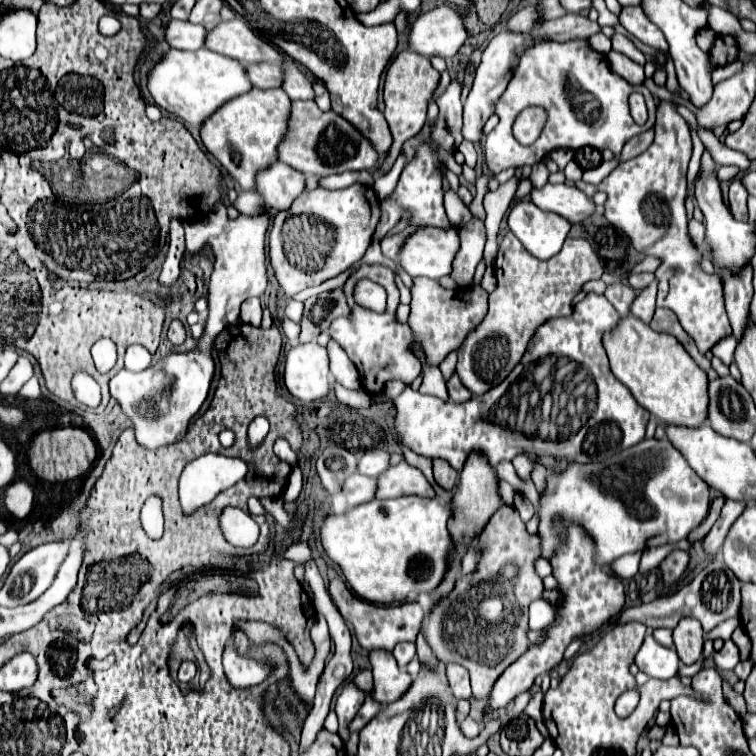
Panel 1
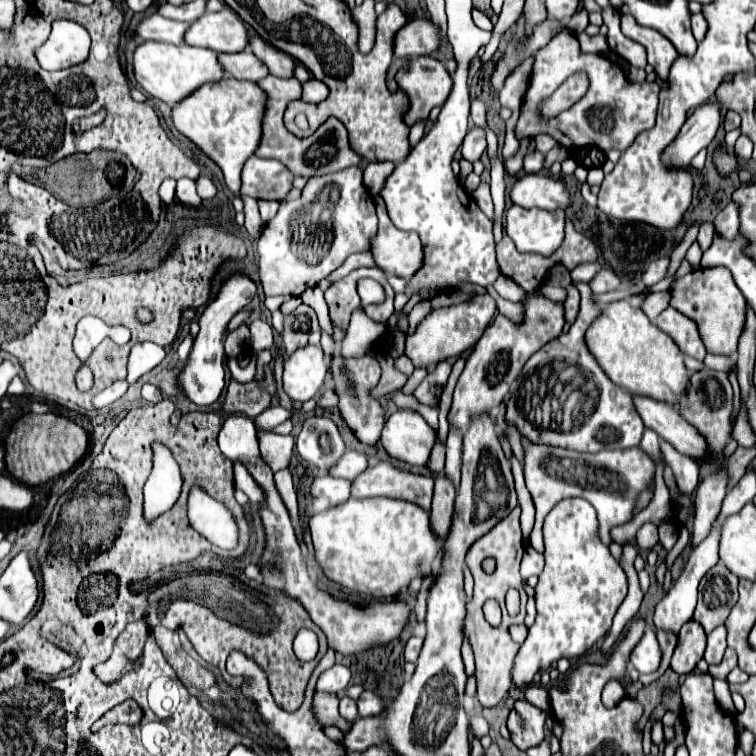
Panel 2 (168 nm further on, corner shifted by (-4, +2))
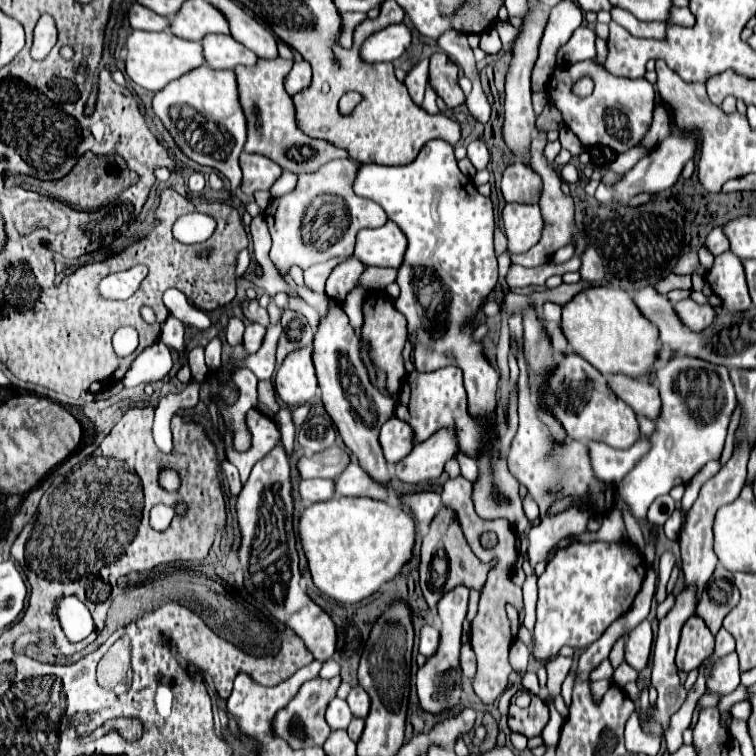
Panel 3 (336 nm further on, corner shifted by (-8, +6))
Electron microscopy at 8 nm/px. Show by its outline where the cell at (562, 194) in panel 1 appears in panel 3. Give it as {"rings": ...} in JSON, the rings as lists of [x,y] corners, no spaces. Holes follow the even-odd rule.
{"rings":[[[515,161],[503,173],[501,193],[507,203],[539,203],[541,189],[543,179],[523,161]]]}

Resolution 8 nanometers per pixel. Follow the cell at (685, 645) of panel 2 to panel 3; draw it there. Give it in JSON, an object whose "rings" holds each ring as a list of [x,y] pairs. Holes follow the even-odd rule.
{"rings":[[[697,615],[689,617],[681,631],[681,641],[679,641],[677,659],[675,659],[677,667],[685,673],[701,667],[701,663],[707,657],[711,657],[713,645],[715,645],[715,637],[707,629],[705,621]]]}

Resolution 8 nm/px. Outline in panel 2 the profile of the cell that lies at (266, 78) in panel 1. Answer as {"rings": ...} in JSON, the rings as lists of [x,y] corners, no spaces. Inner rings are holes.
{"rings":[[[239,51],[239,53],[219,53],[219,63],[223,65],[223,71],[227,77],[243,79],[243,81],[259,81],[267,77],[267,67],[263,61],[259,61],[251,51]]]}

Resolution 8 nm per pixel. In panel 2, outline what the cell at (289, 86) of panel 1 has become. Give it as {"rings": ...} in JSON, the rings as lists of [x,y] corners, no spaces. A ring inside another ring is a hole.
{"rings":[[[251,33],[249,49],[251,49],[251,53],[255,53],[267,65],[271,75],[275,75],[275,77],[291,77],[293,75],[293,67],[295,67],[293,57],[289,57],[283,51],[279,51],[271,43],[263,41],[259,35]]]}

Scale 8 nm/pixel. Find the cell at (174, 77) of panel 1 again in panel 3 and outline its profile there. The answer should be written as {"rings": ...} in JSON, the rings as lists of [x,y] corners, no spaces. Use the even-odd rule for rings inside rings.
{"rings":[[[133,31],[127,37],[127,57],[125,57],[125,65],[127,65],[127,75],[141,85],[147,91],[161,91],[167,83],[175,81],[177,77],[205,65],[203,59],[203,45],[195,43],[195,41],[187,41],[187,39],[179,39],[169,31],[163,33],[147,33],[147,31]]]}

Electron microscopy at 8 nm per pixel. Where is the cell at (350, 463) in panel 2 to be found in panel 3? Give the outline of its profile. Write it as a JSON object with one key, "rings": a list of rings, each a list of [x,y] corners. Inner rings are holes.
{"rings":[[[335,445],[331,449],[325,449],[323,453],[315,453],[313,457],[301,457],[297,467],[299,467],[301,479],[309,479],[309,477],[337,479],[339,473],[343,473],[343,469],[349,463],[351,463],[349,453]]]}

